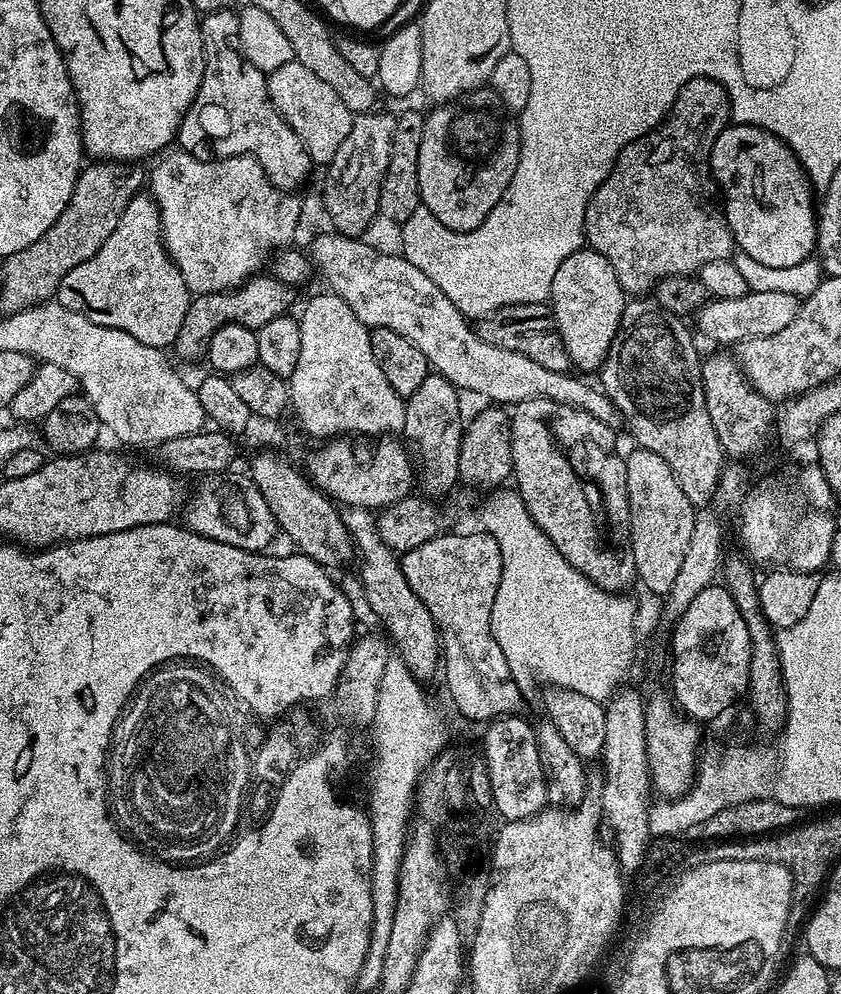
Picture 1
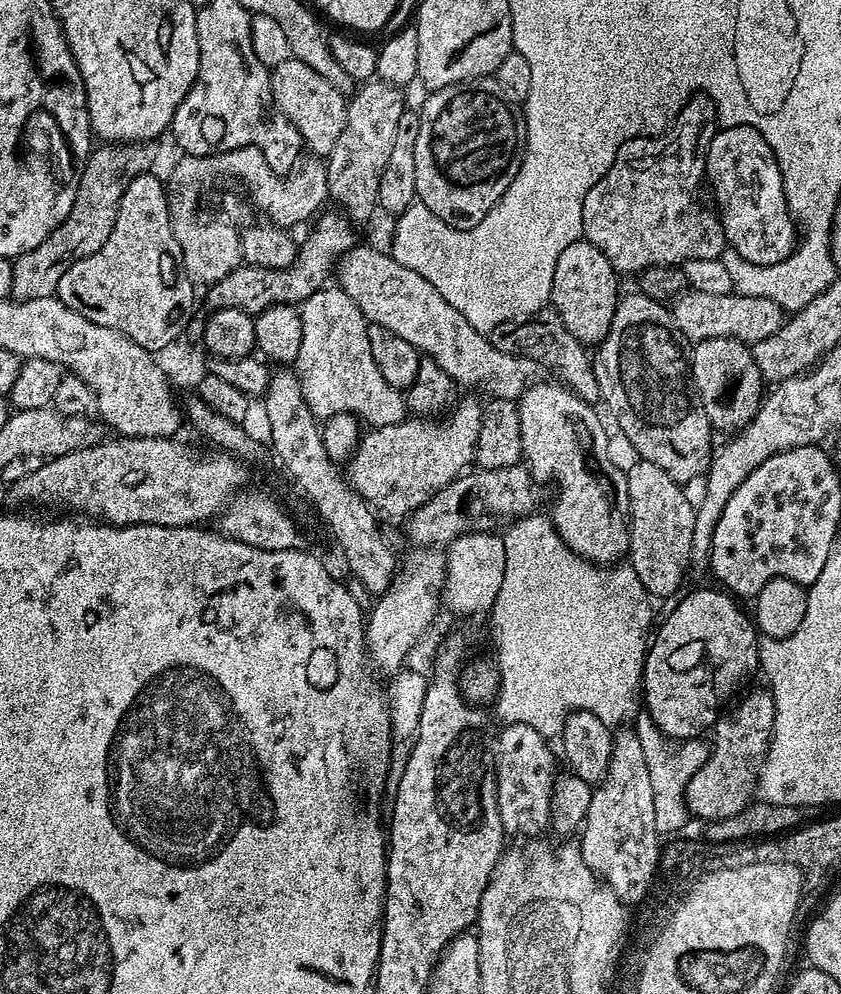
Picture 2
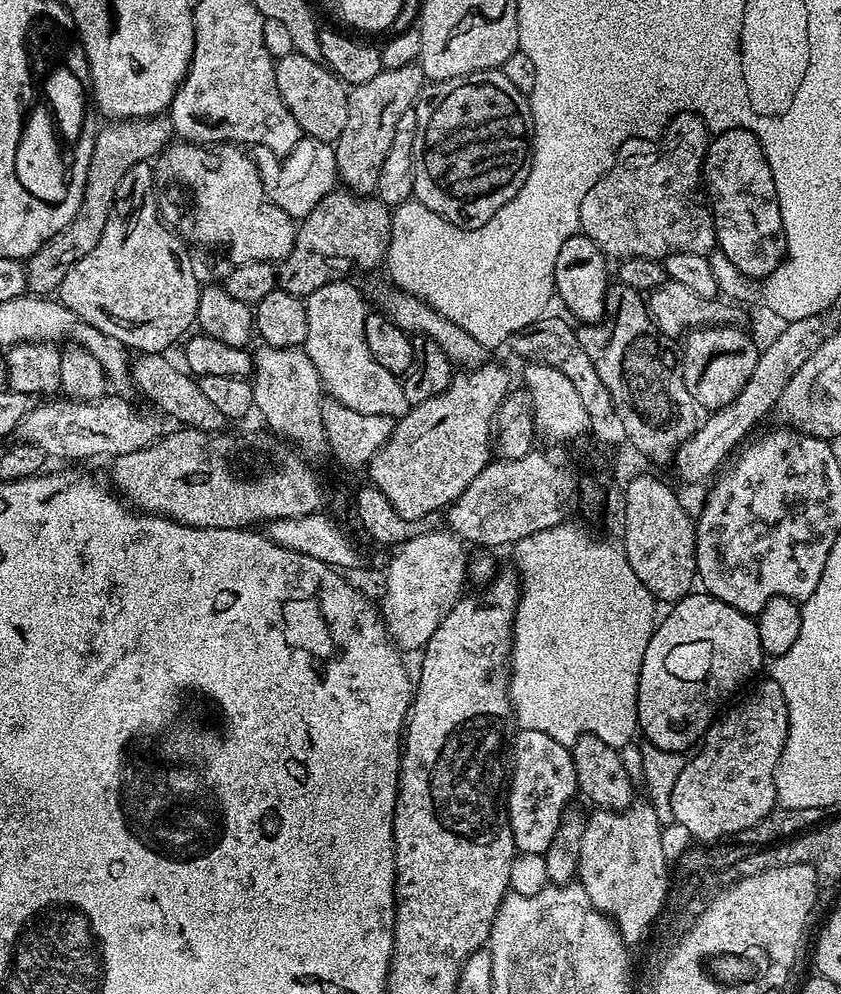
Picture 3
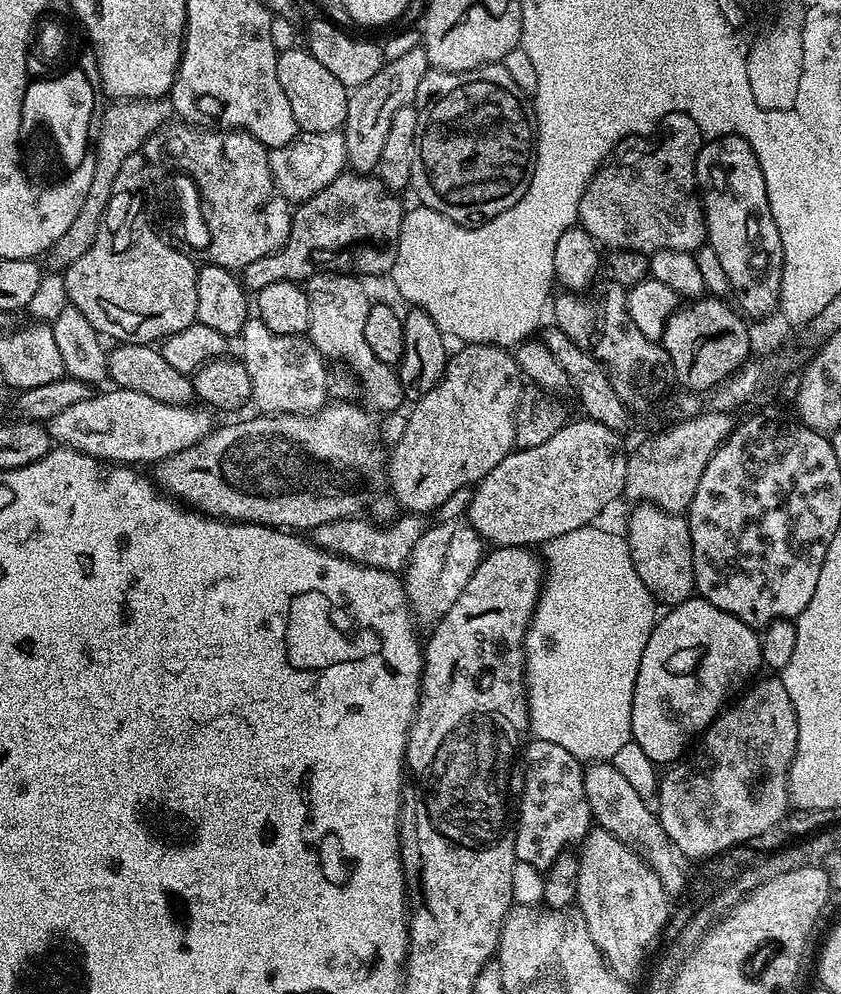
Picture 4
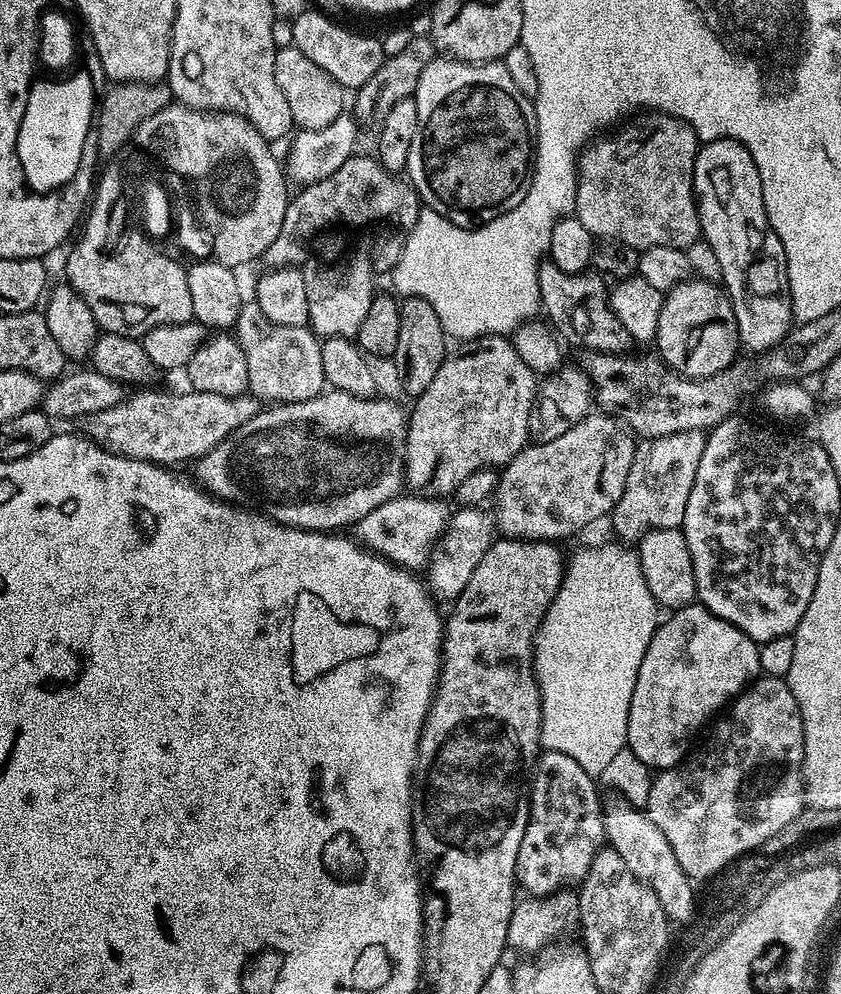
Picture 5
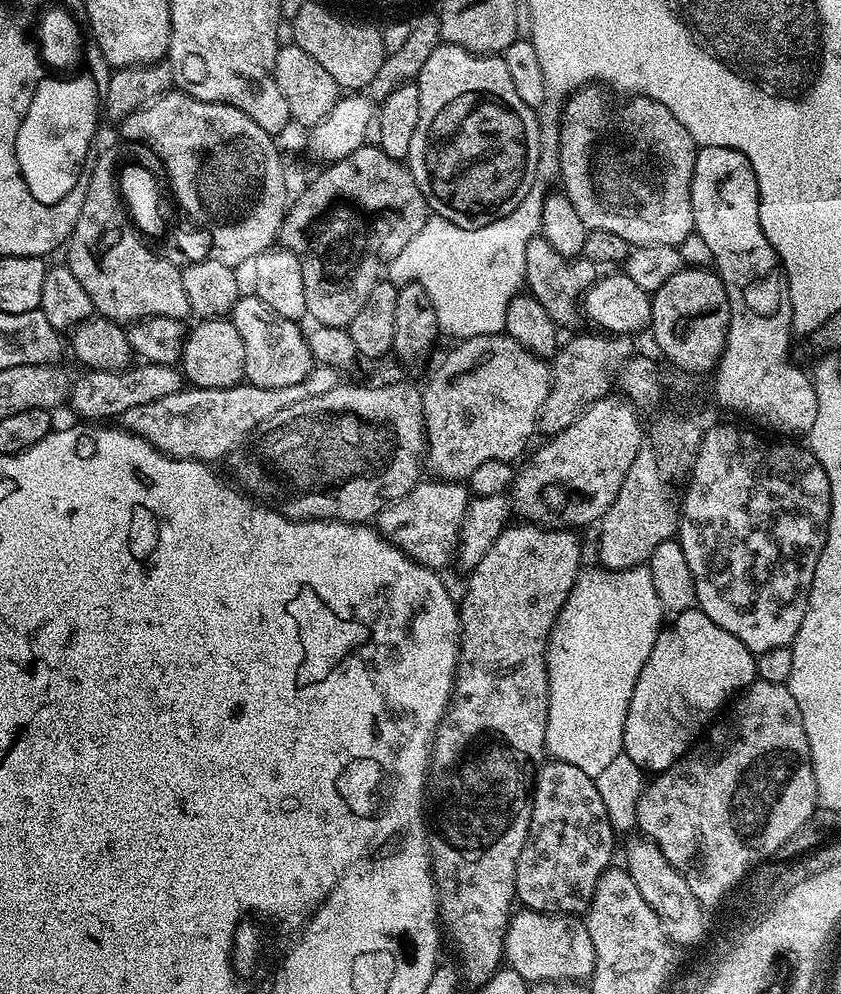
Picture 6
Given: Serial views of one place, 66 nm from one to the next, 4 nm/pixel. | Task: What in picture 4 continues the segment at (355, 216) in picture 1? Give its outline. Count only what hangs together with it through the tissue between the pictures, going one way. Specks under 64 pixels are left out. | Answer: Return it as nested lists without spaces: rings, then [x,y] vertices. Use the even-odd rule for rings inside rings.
[[[423,46],[402,54],[402,58],[394,58],[382,65],[378,74],[370,78],[370,82],[362,82],[362,86],[351,89],[348,94],[346,118],[343,133],[348,155],[347,167],[353,172],[372,174],[376,172],[378,162],[382,158],[382,145],[386,142],[386,134],[390,130],[390,118],[398,114],[398,110],[409,107],[418,94],[418,85],[430,70],[428,55]]]

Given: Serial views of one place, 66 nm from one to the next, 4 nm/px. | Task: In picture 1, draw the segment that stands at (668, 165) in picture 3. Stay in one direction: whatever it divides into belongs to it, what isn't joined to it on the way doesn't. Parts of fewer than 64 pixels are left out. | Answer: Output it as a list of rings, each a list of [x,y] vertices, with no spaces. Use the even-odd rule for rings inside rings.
[[[699,76],[694,78],[687,86],[678,94],[678,98],[674,102],[672,111],[668,114],[668,119],[664,123],[659,124],[652,132],[647,132],[645,136],[639,136],[634,142],[630,142],[630,146],[626,146],[620,151],[620,156],[616,159],[616,165],[610,170],[610,174],[601,182],[598,186],[598,190],[590,198],[590,202],[586,206],[586,214],[584,215],[584,239],[586,241],[587,247],[594,249],[598,254],[602,254],[606,258],[606,262],[610,262],[610,266],[614,266],[614,274],[618,274],[618,282],[623,286],[625,293],[628,294],[648,294],[653,291],[654,285],[662,280],[665,280],[668,276],[692,276],[693,274],[699,273],[701,266],[706,262],[714,262],[715,260],[726,260],[733,255],[734,245],[732,242],[732,232],[728,229],[728,223],[724,217],[721,205],[712,197],[712,188],[714,192],[714,181],[712,179],[712,174],[708,166],[708,159],[712,153],[712,147],[714,146],[714,138],[718,138],[718,134],[722,134],[722,130],[729,123],[730,117],[732,115],[732,108],[728,105],[728,95],[726,90],[722,87],[716,80],[707,80],[704,76]]]

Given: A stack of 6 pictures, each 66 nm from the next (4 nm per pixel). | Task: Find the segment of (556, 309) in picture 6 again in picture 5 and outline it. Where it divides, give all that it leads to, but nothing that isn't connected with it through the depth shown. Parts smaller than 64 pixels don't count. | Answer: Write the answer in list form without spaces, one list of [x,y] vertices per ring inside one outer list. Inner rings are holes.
[[[550,262],[541,263],[538,270],[540,307],[545,313],[560,308],[554,328],[565,341],[568,339],[572,344],[584,344],[580,346],[594,352],[624,354],[629,351],[630,337],[612,312],[610,296],[606,288],[604,292],[604,284],[605,277],[595,270],[569,274],[558,270],[558,266]]]

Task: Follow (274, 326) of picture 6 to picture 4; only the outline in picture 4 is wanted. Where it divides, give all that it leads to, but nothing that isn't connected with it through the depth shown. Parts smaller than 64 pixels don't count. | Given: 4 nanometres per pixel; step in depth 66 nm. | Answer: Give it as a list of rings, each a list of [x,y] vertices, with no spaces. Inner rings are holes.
[[[249,318],[244,323],[244,331],[240,333],[238,337],[238,343],[240,343],[239,355],[242,357],[242,363],[246,366],[246,374],[250,374],[250,386],[252,387],[252,399],[253,405],[257,404],[259,411],[264,414],[279,414],[282,416],[311,416],[313,412],[317,412],[319,408],[323,408],[325,404],[329,403],[329,397],[327,394],[327,376],[329,369],[324,368],[326,365],[325,357],[321,356],[320,351],[312,345],[311,340],[307,335],[303,336],[291,336],[290,334],[274,334],[274,330],[270,330],[263,324],[259,318]]]

